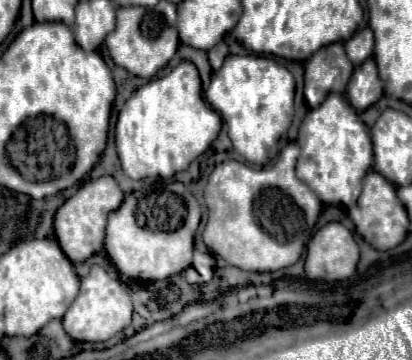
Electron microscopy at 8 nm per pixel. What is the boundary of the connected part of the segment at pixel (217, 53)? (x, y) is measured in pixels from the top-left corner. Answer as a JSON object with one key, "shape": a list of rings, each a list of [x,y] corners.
{"shape":[[[218,42],[214,48],[208,50],[208,60],[210,60],[210,66],[212,70],[218,70],[224,62],[224,58],[228,56],[228,46],[224,42]]]}

